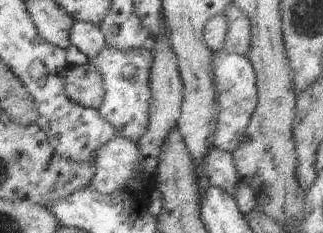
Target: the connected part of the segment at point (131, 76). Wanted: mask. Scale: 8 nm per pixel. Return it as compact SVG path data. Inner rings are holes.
M105 46L97 58L89 58L88 62L95 64L103 76L105 98L101 108L98 108L99 114L113 125L119 137L136 143L145 134L149 124L150 70L153 62L149 47L121 52L117 48Z

